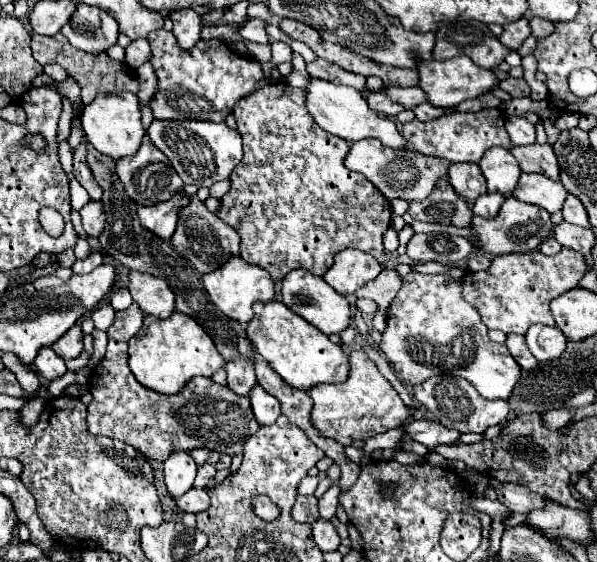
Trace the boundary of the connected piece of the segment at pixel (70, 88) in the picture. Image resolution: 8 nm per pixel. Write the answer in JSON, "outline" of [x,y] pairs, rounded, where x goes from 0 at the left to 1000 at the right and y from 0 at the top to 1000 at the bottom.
{"outline":[[[114,135],[107,146],[84,146],[84,149],[77,149],[77,153],[80,153],[80,157],[90,157],[101,171],[114,174],[114,178],[121,181],[124,206],[134,206],[141,185],[137,185],[137,174],[134,174],[134,153],[131,153],[131,146],[127,146],[124,139]]]}

